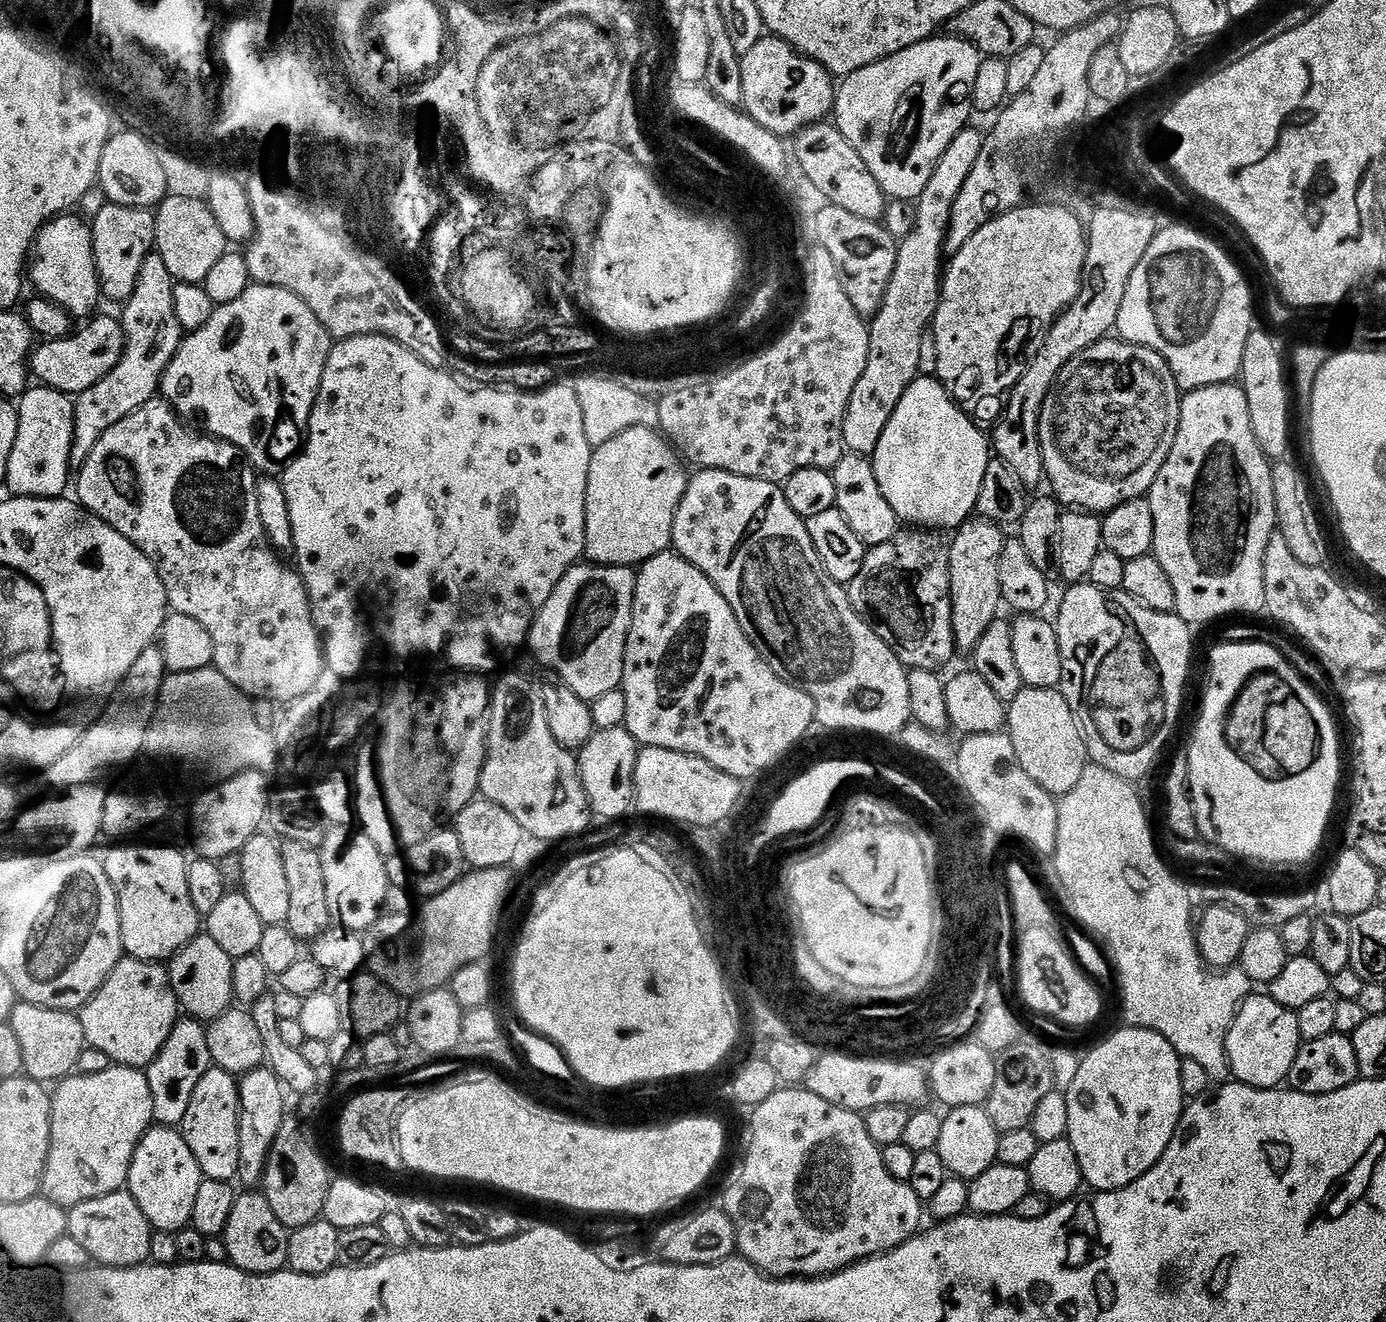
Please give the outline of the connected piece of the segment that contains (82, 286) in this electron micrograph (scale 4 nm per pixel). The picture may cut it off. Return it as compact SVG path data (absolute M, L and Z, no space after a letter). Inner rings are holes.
M61 214L40 229L34 245L34 259L30 264L30 280L36 283L35 291L39 295L61 304L73 317L80 318L87 317L93 311L91 308L101 303L102 293L89 221L72 215L76 214Z

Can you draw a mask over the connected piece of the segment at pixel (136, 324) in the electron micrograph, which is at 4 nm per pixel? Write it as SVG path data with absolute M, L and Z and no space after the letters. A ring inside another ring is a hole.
M160 255L148 256L142 266L142 274L139 275L134 294L123 305L124 353L118 366L114 366L114 370L110 370L106 378L90 386L90 390L81 392L75 397L73 469L79 470L84 467L86 458L90 458L90 450L98 446L98 438L102 438L102 434L106 434L110 426L118 426L122 418L134 414L142 406L157 399L160 383L164 380L166 370L176 351L180 349L180 341L186 335L174 310L176 286L177 281L172 279L170 270L166 270L166 262Z

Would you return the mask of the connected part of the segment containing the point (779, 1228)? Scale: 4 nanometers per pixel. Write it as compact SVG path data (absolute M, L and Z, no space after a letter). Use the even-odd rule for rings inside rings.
M784 1086L766 1098L751 1113L752 1116L752 1141L748 1144L748 1153L744 1161L728 1176L728 1204L726 1211L736 1224L736 1246L739 1255L749 1260L760 1272L768 1276L775 1276L778 1280L791 1280L793 1278L819 1278L832 1276L843 1268L850 1268L861 1260L869 1260L872 1256L883 1256L885 1252L892 1252L901 1248L921 1231L920 1219L926 1216L925 1205L914 1194L908 1181L894 1178L890 1170L886 1170L886 1162L880 1145L870 1138L870 1130L866 1128L864 1116L859 1112L851 1112L842 1106L834 1106L826 1102L826 1098L818 1098L818 1094L809 1092L804 1086Z

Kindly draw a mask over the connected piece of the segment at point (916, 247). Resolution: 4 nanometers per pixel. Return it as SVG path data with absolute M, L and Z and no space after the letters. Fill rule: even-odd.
M965 126L959 134L954 138L954 142L950 142L950 146L946 150L946 154L942 154L942 158L938 162L938 166L934 170L934 174L930 178L930 182L926 182L926 190L922 190L920 199L916 204L916 225L912 228L912 232L905 239L899 241L898 251L896 254L896 266L894 274L890 280L890 286L884 295L884 302L876 315L871 319L868 333L870 334L870 358L866 358L866 370L862 370L862 378L858 378L858 386L854 386L854 394L850 394L850 406L846 410L846 418L844 419L844 446L848 452L857 452L859 456L871 457L878 442L882 438L882 430L886 430L886 422L890 422L890 414L894 414L894 406L898 406L898 402L902 402L902 394L906 394L906 390L916 381L916 377L921 375L922 368L920 363L924 360L924 344L926 348L926 337L929 335L932 327L932 319L936 316L936 311L940 305L940 294L942 291L942 269L946 264L946 253L944 243L948 237L948 227L950 226L950 218L954 210L954 202L958 202L958 194L962 190L962 186L966 186L966 178L970 178L970 170L974 170L974 162L978 162L978 154L982 154L982 146L984 145L985 133L979 132L973 126Z

